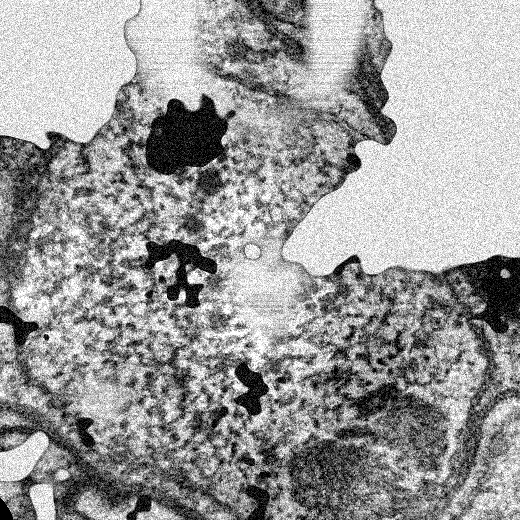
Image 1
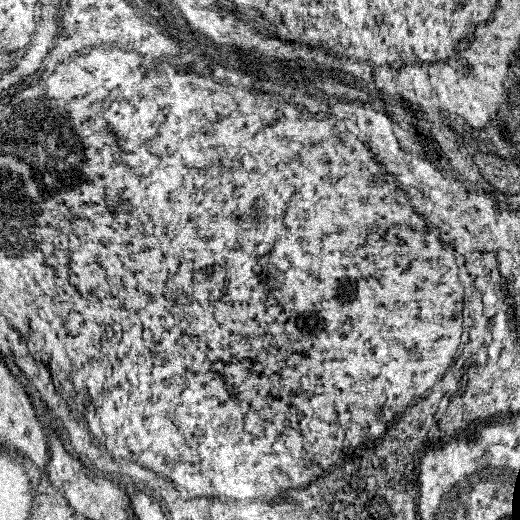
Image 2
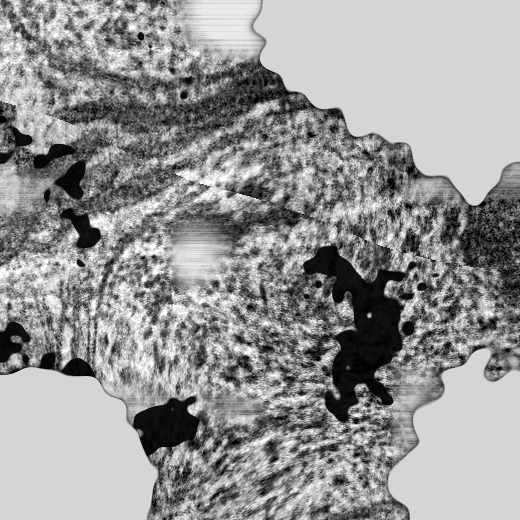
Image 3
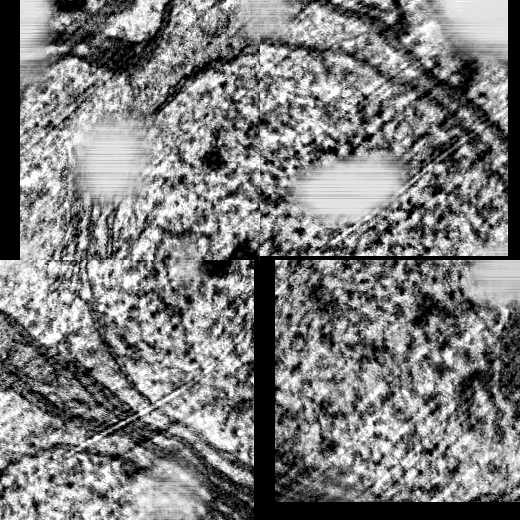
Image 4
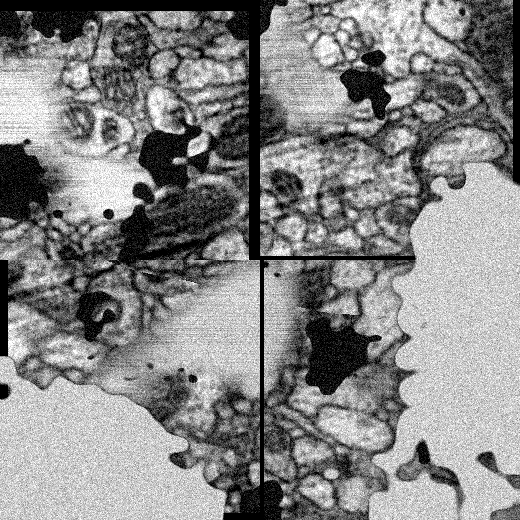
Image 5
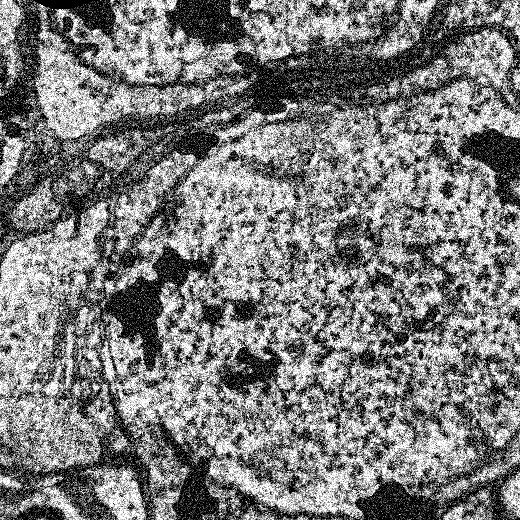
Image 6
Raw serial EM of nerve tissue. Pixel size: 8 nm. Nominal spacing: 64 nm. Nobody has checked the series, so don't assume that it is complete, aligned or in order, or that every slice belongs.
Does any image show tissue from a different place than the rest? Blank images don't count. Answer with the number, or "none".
5

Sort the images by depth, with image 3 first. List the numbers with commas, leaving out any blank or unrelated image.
3, 4, 6, 1, 2

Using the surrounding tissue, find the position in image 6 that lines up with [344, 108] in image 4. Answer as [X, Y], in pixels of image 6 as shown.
[378, 462]

